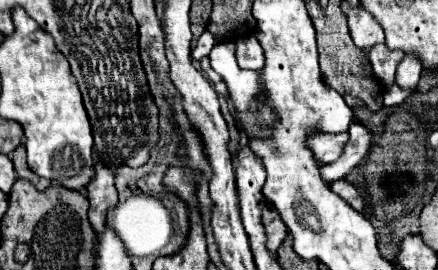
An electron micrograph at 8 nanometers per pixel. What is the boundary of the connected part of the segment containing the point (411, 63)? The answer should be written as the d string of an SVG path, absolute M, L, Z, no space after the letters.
M404 56L404 60L398 66L398 72L396 72L396 80L394 82L400 88L414 90L416 84L418 84L418 80L420 80L420 72L422 72L420 60L412 60L412 56Z

